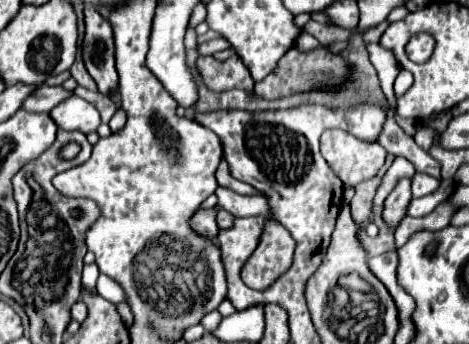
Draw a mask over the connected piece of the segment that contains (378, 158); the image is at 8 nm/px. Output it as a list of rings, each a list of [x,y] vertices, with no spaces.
[[[326,130],[320,140],[320,150],[344,186],[356,186],[376,176],[386,158],[380,144],[366,144],[344,130]]]

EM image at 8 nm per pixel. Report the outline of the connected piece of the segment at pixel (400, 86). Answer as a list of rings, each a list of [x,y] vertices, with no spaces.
[[[400,70],[400,74],[398,74],[398,78],[396,78],[396,82],[394,82],[394,92],[396,92],[396,96],[402,96],[410,86],[412,86],[412,74],[408,72],[408,70]]]

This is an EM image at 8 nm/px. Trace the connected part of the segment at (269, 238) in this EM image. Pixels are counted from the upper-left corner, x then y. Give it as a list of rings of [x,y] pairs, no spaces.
[[[276,222],[266,224],[258,248],[242,268],[242,280],[250,288],[268,288],[292,264],[294,240]]]

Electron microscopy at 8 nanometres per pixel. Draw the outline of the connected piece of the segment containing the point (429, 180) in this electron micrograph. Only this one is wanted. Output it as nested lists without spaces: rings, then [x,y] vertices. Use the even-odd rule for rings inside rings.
[[[416,172],[412,176],[412,196],[414,198],[420,198],[420,196],[426,196],[426,194],[432,194],[436,188],[440,186],[440,182],[428,174],[422,174],[422,172]]]

